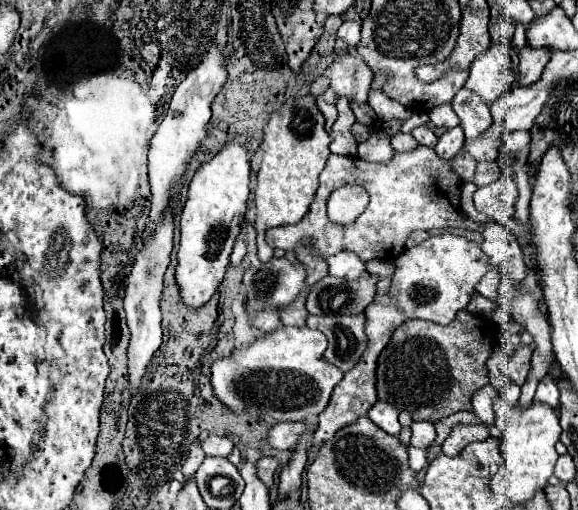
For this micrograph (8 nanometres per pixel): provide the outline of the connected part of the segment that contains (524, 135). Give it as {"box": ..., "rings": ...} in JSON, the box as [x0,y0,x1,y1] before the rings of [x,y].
{"box":[504,132,530,152],"rings":[[[508,132],[504,134],[504,148],[508,152],[522,152],[530,144],[530,134],[528,132]]]}

